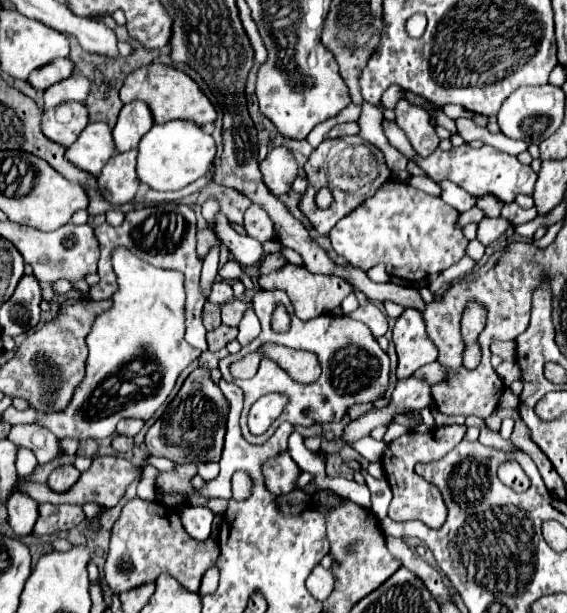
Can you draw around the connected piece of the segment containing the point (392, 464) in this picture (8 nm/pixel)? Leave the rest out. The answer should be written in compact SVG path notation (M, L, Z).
M442 426L442 428L432 428L432 432L426 432L426 434L408 432L388 444L388 448L382 456L382 468L384 468L386 480L392 488L392 502L388 508L388 516L392 520L398 520L398 522L420 520L430 528L440 528L444 524L446 504L442 500L442 494L438 492L436 486L428 486L428 482L414 472L414 466L418 462L430 462L430 460L442 458L454 446L460 444L464 434L466 434L466 426Z

